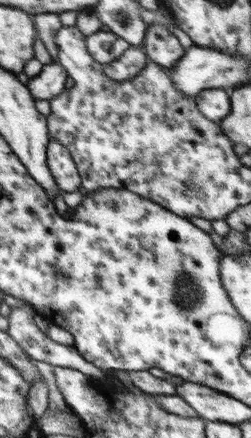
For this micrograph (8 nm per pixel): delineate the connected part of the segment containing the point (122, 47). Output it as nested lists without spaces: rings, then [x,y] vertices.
[[[100,31],[88,37],[88,47],[95,60],[110,65],[131,50],[132,43],[115,32]]]

